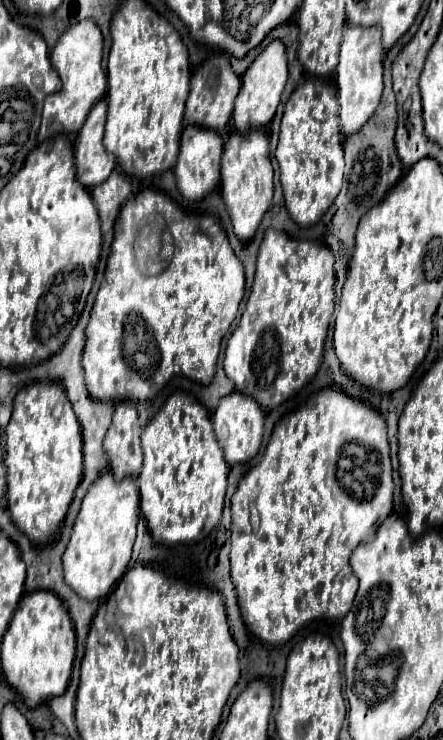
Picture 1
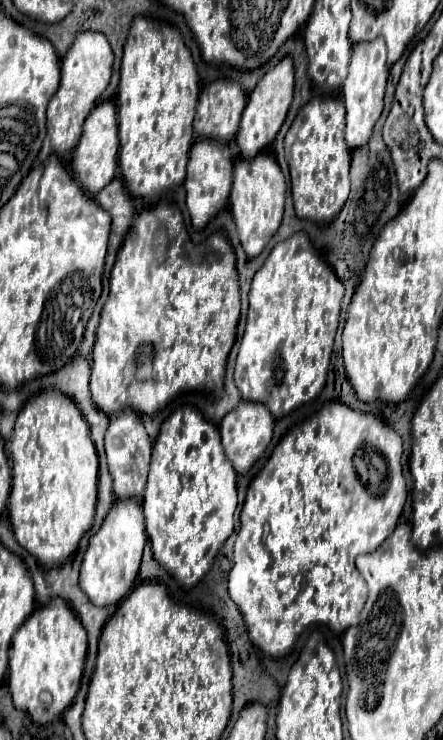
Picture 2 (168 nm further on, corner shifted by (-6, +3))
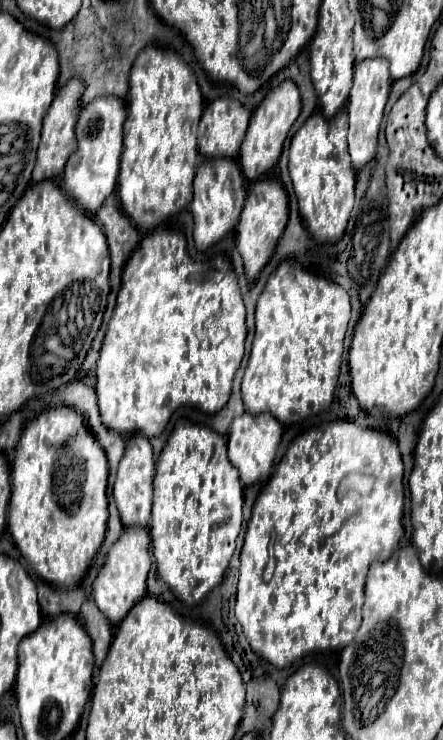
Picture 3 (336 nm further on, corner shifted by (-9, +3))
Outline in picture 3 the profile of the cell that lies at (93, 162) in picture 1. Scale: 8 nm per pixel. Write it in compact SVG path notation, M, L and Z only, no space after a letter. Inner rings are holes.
M115 96L95 98L85 104L77 122L77 150L69 156L63 172L65 194L83 206L87 212L95 212L107 196L115 192L119 176L119 158L123 152L123 122L125 122L125 102Z

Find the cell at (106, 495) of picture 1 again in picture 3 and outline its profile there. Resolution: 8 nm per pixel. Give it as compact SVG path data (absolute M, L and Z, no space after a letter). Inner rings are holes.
M125 526L119 540L111 546L111 550L105 556L105 562L93 582L93 600L97 602L97 606L101 608L101 612L105 616L109 616L109 620L113 620L113 624L119 624L119 620L125 618L125 614L129 612L129 608L133 608L133 604L137 604L137 600L141 600L141 596L147 594L147 572L151 566L151 538L149 538L149 530L147 528L135 528L135 526Z

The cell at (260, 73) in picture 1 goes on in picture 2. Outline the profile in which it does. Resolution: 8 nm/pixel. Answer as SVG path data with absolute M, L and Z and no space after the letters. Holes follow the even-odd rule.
M284 58L262 76L262 80L258 82L258 86L252 90L248 98L248 106L242 114L242 124L236 136L236 142L240 146L240 156L244 160L258 156L258 152L264 152L266 146L274 142L278 130L286 120L288 108L292 104L292 92L294 92L294 66L290 58Z

